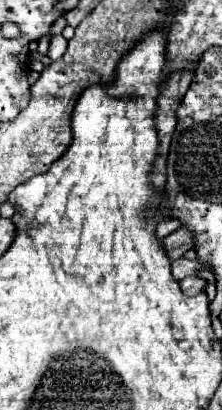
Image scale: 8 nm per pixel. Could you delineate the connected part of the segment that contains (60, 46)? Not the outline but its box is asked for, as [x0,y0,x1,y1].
[48,36,66,60]

